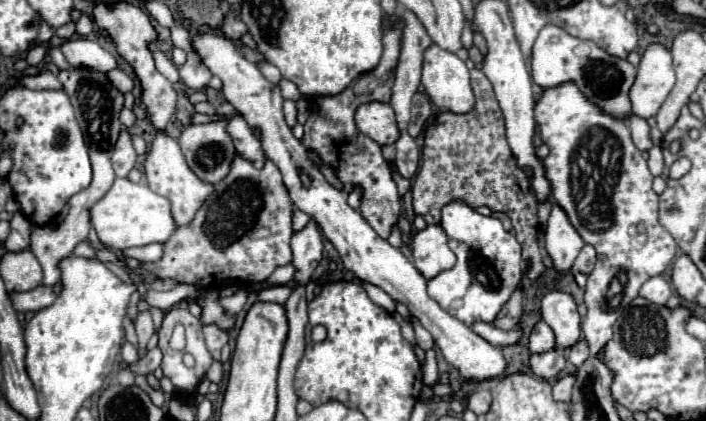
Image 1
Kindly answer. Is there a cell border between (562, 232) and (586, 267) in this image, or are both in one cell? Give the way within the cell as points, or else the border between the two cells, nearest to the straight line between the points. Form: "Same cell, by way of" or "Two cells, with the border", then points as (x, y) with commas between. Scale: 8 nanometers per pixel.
Two cells, with the border (572, 273), (572, 266), (574, 265), (575, 259), (579, 256), (581, 249), (586, 244)

